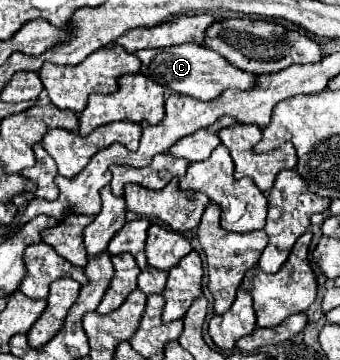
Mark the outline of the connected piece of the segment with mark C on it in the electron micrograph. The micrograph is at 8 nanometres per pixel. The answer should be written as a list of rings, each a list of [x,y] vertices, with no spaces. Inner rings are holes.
[[[182,43],[174,47],[162,47],[162,49],[142,49],[142,51],[136,51],[136,57],[142,63],[140,67],[142,75],[154,79],[162,87],[168,87],[176,93],[182,93],[200,101],[216,99],[226,89],[246,91],[256,83],[256,75],[246,73],[238,67],[232,67],[222,55],[198,43]]]

